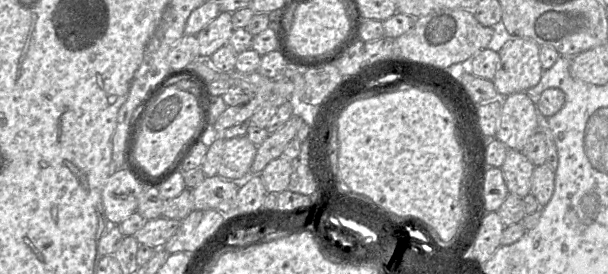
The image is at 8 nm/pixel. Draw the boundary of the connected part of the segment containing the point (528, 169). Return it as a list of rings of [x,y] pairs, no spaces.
[[[508,149],[501,171],[508,192],[524,198],[531,191],[534,164],[521,152]]]

